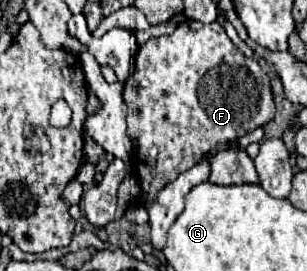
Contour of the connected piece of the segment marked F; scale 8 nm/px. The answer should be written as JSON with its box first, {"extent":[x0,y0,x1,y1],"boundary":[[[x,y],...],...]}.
{"extent":[124,19,274,199],"boundary":[[[184,19],[176,25],[174,33],[150,37],[136,53],[136,67],[132,77],[124,83],[124,103],[128,105],[126,121],[128,135],[138,141],[134,155],[136,179],[146,199],[154,199],[166,183],[174,181],[180,173],[194,167],[214,145],[234,141],[258,127],[264,127],[274,117],[274,101],[270,79],[256,59],[248,59],[228,39],[220,23],[200,23]]]}

